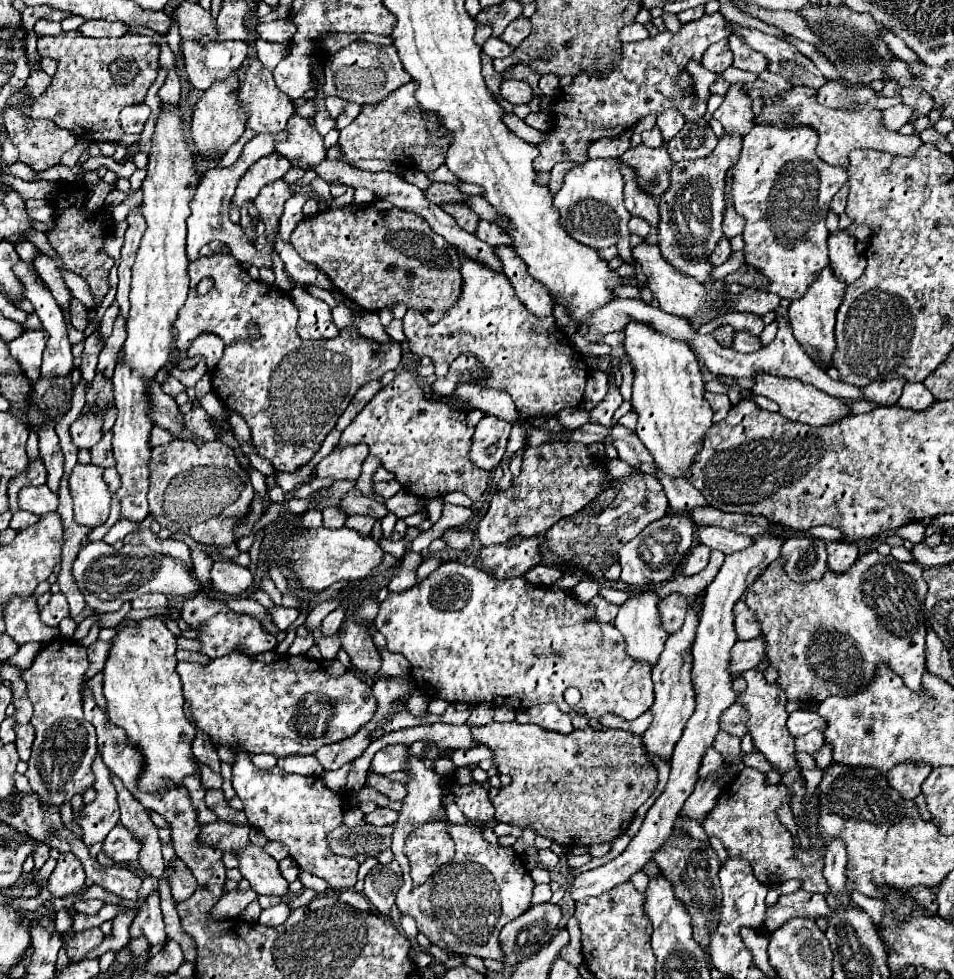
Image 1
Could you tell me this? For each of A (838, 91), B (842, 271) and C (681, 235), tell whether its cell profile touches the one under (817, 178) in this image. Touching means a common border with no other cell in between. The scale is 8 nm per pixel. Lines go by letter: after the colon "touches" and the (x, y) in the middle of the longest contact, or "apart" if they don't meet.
A: apart
B: touches (827, 250)
C: touches (738, 154)

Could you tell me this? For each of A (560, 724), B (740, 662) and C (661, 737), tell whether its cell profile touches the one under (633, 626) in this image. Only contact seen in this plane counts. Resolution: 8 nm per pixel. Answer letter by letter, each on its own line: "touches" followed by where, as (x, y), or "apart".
A: apart
B: apart
C: touches (661, 653)

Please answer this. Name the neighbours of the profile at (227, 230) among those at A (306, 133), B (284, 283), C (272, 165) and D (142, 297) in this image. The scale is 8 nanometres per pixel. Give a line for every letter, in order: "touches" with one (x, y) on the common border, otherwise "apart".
A: touches (284, 140)
B: touches (271, 258)
C: touches (246, 170)
D: touches (186, 220)

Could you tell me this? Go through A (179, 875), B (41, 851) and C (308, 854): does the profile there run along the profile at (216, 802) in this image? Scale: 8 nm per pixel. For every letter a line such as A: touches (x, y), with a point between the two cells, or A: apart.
A: apart
B: apart
C: touches (246, 817)

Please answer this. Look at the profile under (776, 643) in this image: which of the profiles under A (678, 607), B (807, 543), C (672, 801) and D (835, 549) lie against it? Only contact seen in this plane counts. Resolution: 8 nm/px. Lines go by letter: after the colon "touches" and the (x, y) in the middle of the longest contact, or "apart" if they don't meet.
A: apart
B: touches (797, 581)
C: touches (759, 575)
D: touches (846, 570)

